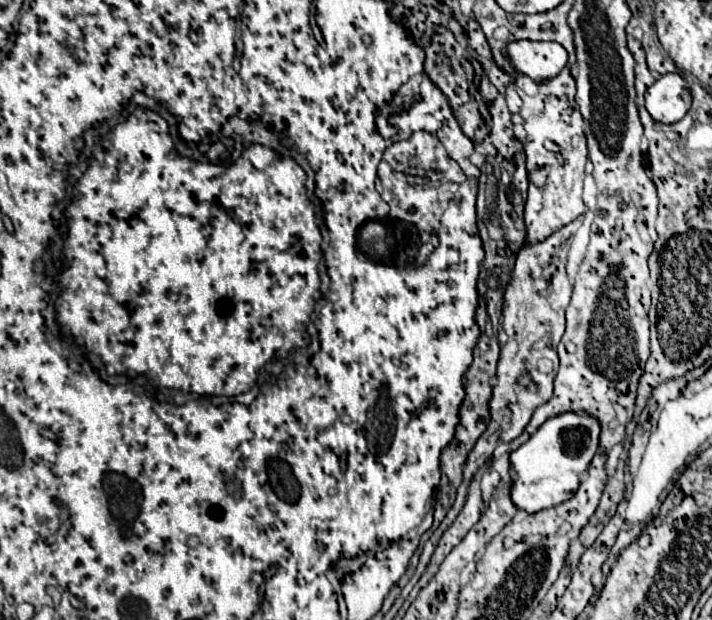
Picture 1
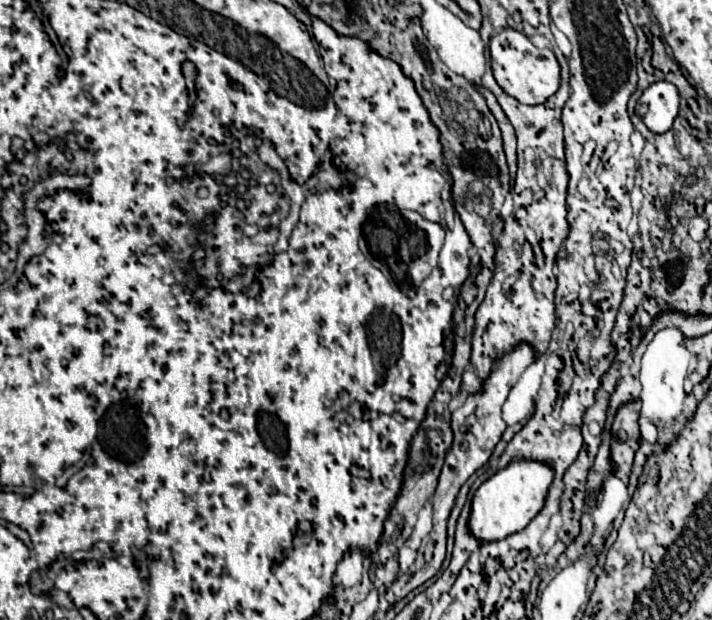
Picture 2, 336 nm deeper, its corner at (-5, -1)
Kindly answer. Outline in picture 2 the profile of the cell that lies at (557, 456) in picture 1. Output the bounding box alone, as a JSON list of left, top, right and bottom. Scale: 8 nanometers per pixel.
[469,460,555,542]

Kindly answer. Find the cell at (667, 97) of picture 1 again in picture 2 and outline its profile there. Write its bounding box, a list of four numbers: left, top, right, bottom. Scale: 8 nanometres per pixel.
[637,80,679,132]

